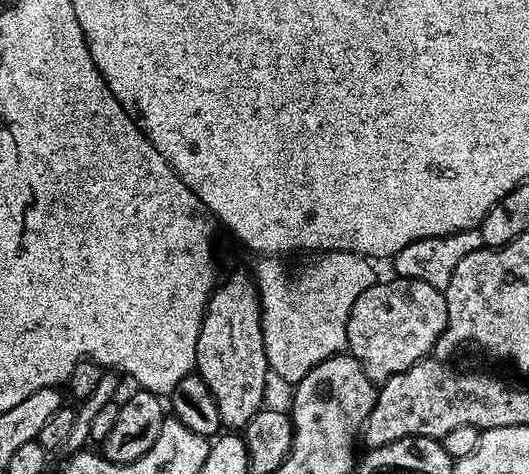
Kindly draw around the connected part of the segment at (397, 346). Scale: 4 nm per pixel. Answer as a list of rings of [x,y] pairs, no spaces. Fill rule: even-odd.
[[[394,276],[393,281],[378,280],[377,284],[367,287],[349,312],[347,319],[347,349],[363,367],[365,374],[374,383],[384,383],[397,373],[410,369],[416,361],[421,361],[433,350],[433,345],[441,338],[447,323],[447,303],[442,290],[415,278]]]

